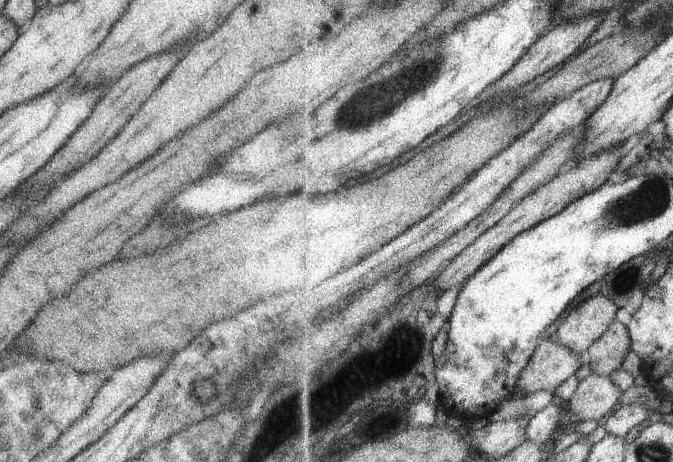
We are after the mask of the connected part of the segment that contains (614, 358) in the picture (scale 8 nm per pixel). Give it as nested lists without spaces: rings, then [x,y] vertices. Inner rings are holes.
[[[615,320],[586,353],[592,372],[611,376],[613,372],[621,369],[631,346],[632,336],[628,325]]]

